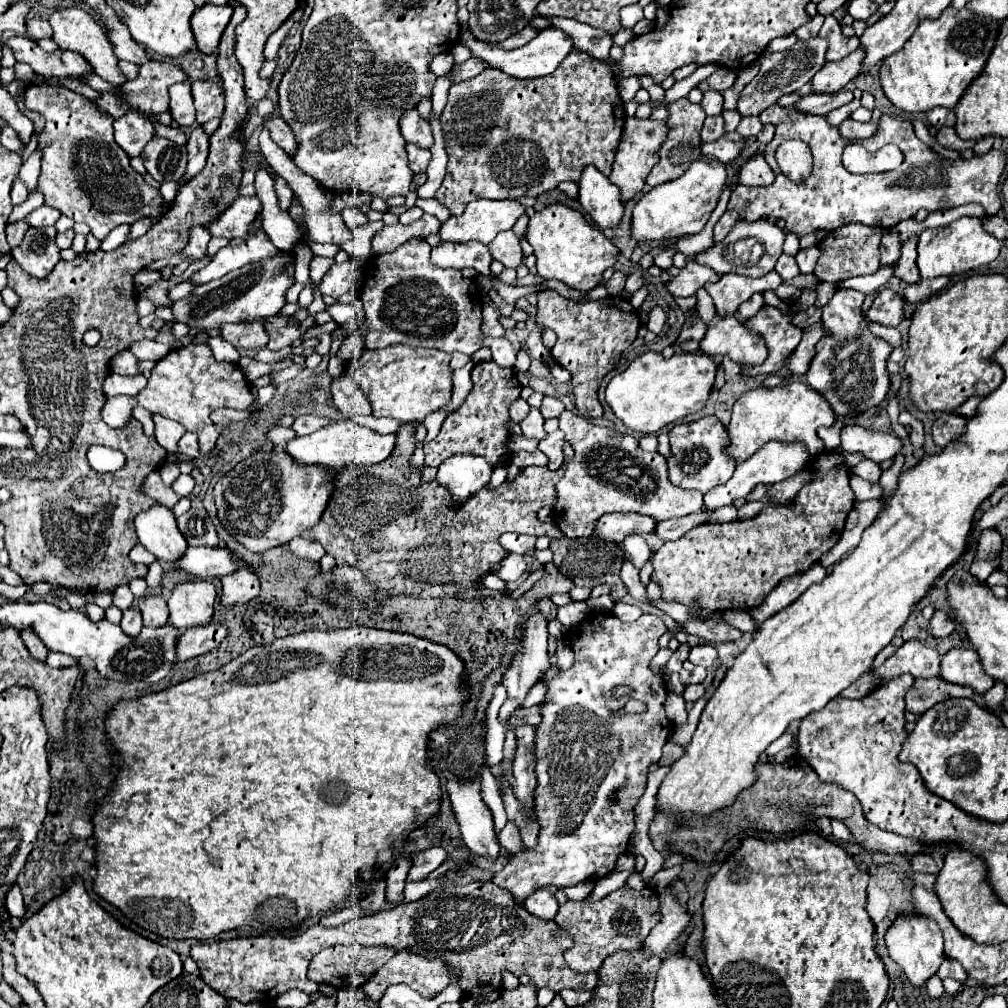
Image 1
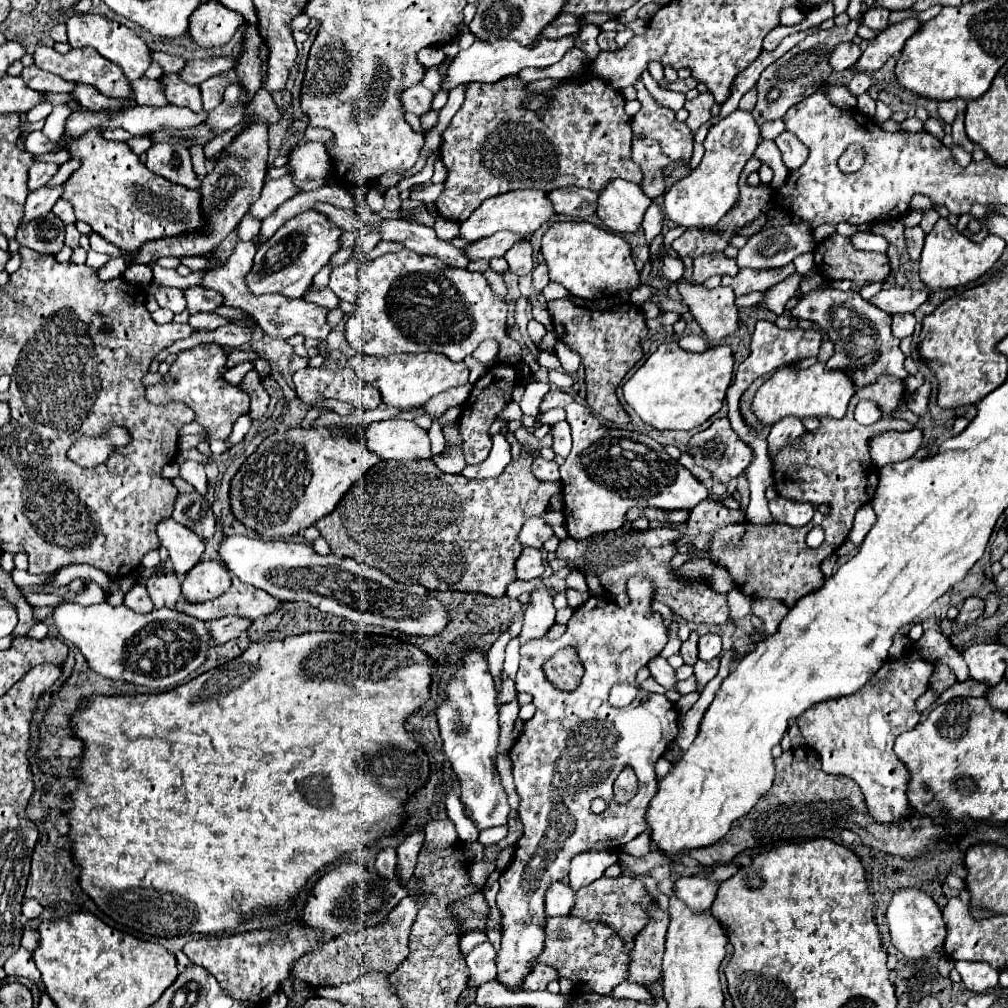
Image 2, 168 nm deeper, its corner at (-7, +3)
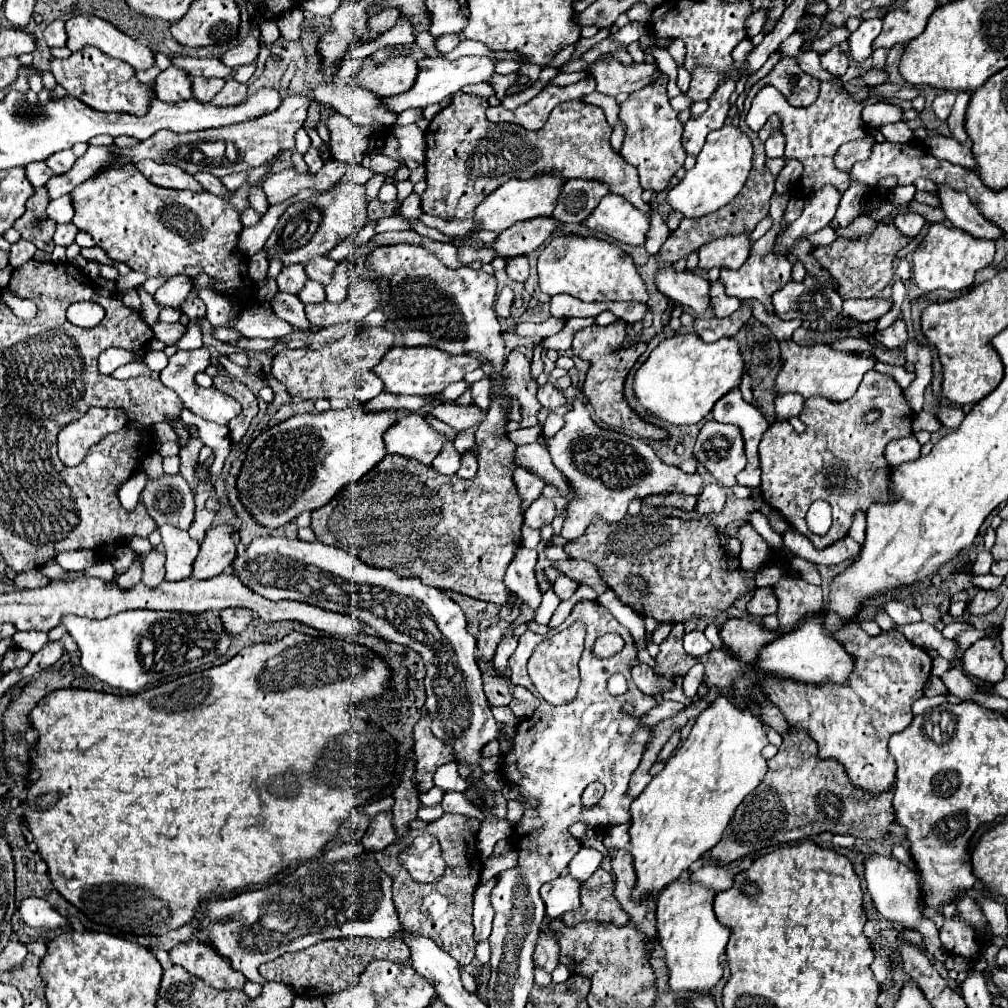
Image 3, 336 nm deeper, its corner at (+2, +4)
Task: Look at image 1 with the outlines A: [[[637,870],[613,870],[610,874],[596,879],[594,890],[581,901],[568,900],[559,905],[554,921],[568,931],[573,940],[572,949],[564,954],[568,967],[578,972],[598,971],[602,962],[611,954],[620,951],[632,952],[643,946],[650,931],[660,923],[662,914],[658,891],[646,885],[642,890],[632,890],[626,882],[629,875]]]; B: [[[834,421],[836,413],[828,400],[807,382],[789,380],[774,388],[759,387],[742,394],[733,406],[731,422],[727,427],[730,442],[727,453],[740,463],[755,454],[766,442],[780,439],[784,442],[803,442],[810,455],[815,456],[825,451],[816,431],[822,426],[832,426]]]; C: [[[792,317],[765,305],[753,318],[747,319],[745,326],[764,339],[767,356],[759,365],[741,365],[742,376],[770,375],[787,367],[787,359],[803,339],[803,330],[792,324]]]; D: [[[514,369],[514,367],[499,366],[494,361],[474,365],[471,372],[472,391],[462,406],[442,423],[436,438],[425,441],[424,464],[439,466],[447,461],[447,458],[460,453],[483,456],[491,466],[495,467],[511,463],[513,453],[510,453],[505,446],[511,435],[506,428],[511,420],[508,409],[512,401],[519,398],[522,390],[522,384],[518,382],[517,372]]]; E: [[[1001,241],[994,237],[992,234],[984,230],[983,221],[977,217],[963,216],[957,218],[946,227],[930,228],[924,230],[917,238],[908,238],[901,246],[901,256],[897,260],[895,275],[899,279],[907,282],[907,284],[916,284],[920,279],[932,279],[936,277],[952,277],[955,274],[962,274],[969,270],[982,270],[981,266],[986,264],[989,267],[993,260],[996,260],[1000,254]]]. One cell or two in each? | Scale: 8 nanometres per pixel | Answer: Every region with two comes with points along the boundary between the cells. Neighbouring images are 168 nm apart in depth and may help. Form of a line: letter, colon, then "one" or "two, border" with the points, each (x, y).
A: two, border (625, 885), (609, 892), (600, 899), (594, 901), (583, 899)
B: one
C: one
D: one
E: two, border (917, 238), (916, 265), (921, 278)

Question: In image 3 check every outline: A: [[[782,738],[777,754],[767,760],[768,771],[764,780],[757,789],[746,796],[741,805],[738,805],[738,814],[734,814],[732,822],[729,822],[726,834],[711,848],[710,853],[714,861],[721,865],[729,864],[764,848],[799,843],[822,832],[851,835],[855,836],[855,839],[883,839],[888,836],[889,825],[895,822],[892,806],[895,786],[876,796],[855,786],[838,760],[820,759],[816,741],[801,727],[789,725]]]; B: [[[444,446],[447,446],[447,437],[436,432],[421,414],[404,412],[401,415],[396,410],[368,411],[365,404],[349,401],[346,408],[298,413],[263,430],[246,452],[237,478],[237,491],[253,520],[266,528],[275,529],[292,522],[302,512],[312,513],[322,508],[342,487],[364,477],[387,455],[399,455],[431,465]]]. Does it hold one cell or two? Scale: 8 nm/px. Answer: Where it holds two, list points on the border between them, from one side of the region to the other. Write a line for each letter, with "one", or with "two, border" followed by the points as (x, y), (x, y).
A: one
B: two, border (400, 414), (382, 436), (387, 454)

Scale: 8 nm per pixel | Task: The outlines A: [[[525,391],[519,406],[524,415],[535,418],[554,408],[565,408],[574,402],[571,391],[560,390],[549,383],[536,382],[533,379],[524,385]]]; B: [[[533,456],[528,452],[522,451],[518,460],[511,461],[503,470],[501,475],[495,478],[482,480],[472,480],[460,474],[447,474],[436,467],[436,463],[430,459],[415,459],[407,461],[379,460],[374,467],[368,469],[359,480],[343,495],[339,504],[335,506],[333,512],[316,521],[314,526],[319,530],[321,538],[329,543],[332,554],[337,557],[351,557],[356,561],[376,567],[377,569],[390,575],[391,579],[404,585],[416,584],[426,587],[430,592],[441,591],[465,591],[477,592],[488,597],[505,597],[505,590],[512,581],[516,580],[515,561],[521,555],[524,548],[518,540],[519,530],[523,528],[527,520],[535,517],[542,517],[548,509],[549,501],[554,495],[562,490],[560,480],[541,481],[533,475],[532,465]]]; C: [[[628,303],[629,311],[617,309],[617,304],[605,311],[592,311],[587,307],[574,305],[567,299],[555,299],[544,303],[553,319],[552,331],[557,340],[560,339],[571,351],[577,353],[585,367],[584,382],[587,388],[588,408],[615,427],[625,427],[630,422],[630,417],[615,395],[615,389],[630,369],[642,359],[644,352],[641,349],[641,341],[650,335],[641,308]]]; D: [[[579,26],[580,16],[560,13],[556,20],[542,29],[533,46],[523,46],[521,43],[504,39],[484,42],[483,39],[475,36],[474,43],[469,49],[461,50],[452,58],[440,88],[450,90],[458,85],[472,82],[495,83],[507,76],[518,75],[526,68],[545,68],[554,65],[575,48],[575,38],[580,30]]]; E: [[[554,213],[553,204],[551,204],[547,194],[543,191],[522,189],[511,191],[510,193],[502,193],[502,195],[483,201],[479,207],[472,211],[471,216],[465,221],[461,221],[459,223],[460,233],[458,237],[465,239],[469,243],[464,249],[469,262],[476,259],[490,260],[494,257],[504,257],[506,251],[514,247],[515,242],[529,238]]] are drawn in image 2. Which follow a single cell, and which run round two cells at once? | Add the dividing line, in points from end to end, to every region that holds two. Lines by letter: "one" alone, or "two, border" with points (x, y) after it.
A: two, border (551, 386), (539, 404), (540, 413)
B: one
C: one
D: two, border (577, 33), (567, 34), (558, 38), (539, 37)
E: two, border (524, 237), (510, 230), (498, 230), (493, 234), (483, 236), (469, 243)

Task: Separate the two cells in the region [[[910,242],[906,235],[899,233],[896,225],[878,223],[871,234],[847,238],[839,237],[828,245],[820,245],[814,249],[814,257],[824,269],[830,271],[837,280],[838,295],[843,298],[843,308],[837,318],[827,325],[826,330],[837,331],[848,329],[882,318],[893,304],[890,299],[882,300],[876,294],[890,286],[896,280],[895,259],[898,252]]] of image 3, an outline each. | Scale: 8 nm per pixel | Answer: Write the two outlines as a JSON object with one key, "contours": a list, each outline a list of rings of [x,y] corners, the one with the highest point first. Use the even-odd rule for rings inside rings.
{"contours":[[[[878,223],[871,234],[853,238],[839,237],[828,245],[815,247],[813,253],[822,267],[834,275],[838,295],[843,300],[870,299],[896,280],[896,256],[909,242],[910,239],[899,233],[894,223]]],[[[879,297],[843,300],[841,313],[838,313],[837,318],[830,325],[827,325],[826,330],[844,330],[864,322],[882,318],[893,307],[892,305],[890,299],[882,300]]]]}

